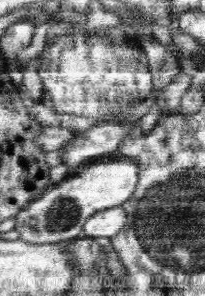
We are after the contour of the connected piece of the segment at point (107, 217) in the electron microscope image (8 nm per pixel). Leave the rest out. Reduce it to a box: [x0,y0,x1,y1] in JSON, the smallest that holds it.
[83,205,127,237]

